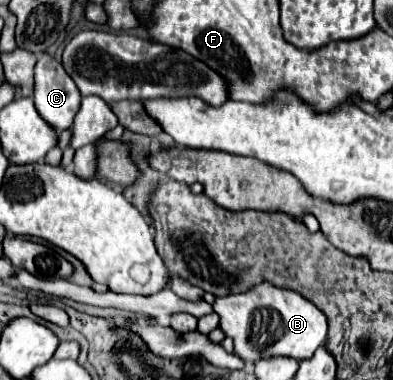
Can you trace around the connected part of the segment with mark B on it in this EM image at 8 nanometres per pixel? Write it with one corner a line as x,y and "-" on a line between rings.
261,283
247,293
217,297
213,311
219,315
221,331
233,339
233,353
245,363
271,357
305,361
327,339
327,319
311,301
295,291
279,289
269,283

